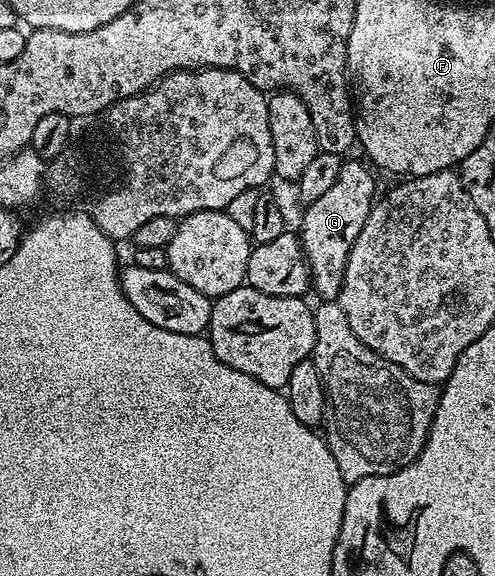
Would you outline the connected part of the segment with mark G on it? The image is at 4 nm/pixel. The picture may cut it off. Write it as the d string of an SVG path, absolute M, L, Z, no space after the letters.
M344 162L341 177L337 177L337 185L328 189L325 197L317 197L317 201L306 204L304 210L307 212L303 215L301 242L311 273L311 287L327 301L338 296L353 241L357 241L357 233L361 233L377 198L375 179L371 176L372 168L366 162L363 163Z

